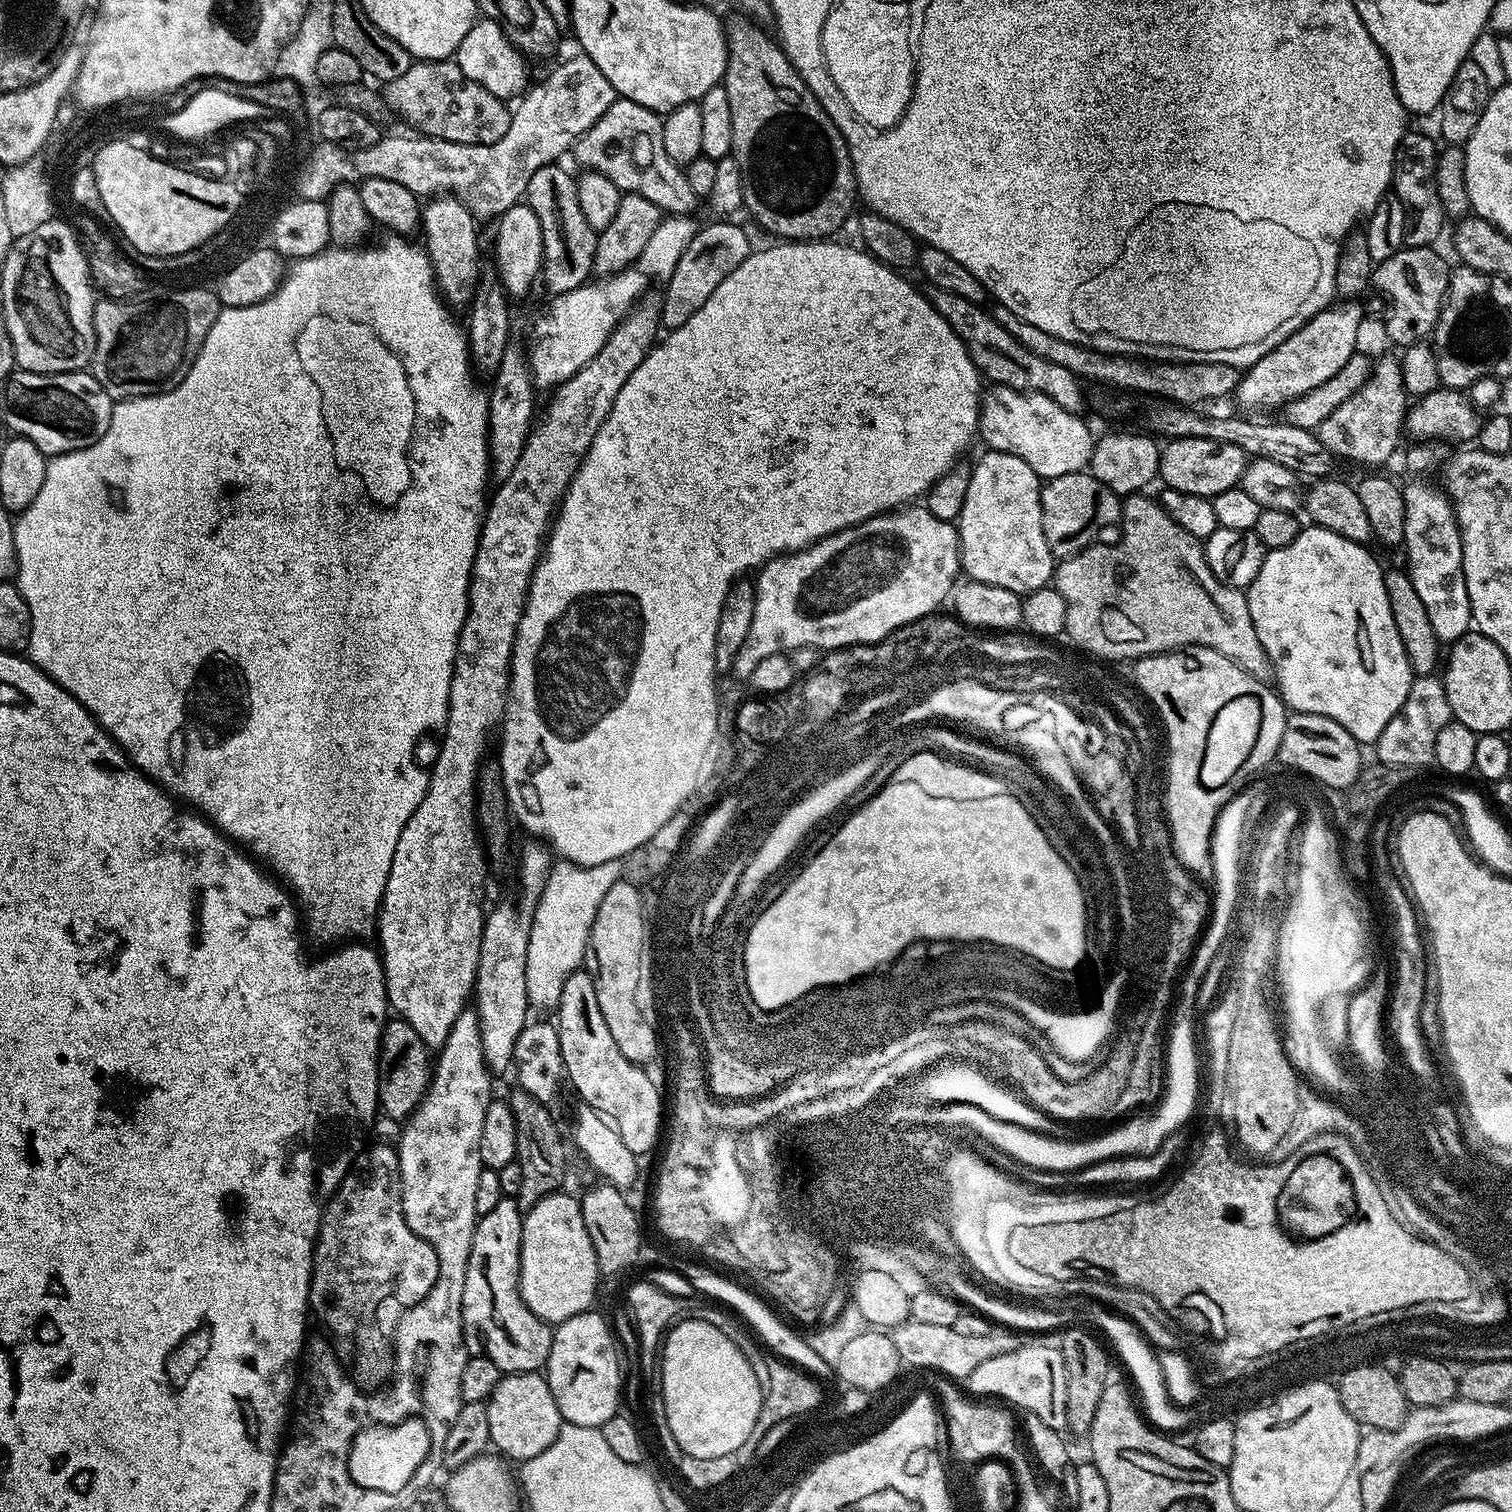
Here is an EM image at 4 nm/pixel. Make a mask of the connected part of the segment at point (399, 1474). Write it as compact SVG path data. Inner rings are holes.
M409 1416L394 1425L365 1425L352 1439L348 1459L350 1476L364 1489L380 1490L383 1494L396 1496L403 1489L403 1485L414 1479L430 1452L430 1446L428 1425L417 1416ZM380 1438L383 1438L384 1444L380 1444Z

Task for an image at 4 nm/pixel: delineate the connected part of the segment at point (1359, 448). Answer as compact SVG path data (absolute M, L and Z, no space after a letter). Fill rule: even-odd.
M1384 356L1377 359L1372 366L1372 376L1351 398L1346 398L1326 422L1322 422L1318 429L1320 441L1341 460L1353 460L1356 464L1384 464L1396 452L1396 447L1400 444L1400 432L1405 431L1404 418L1406 415L1406 393L1404 391L1404 379L1400 368L1400 360L1395 356Z

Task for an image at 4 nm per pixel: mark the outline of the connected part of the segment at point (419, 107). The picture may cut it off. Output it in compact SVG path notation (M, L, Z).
M451 59L435 62L414 62L406 74L387 81L382 95L385 105L392 108L409 124L409 129L436 140L459 144L493 144L510 130L512 112L509 105L499 100L486 86L466 78Z

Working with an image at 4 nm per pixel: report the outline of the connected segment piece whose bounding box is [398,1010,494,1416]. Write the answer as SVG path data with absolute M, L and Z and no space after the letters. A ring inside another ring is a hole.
M465 1010L462 1014L458 1014L458 1022L454 1022L444 1047L439 1049L434 1060L432 1081L428 1083L428 1091L424 1094L423 1102L412 1111L403 1125L404 1133L400 1136L400 1144L398 1143L400 1177L404 1183L402 1186L404 1217L410 1230L421 1236L436 1251L438 1258L438 1278L424 1296L428 1300L428 1308L424 1308L424 1316L428 1316L428 1320L436 1320L436 1332L428 1336L428 1340L436 1344L436 1348L432 1348L432 1368L428 1370L428 1384L440 1384L440 1396L428 1396L428 1404L432 1404L432 1400L440 1400L440 1404L432 1404L432 1408L440 1408L440 1416L448 1416L448 1412L444 1412L444 1384L456 1384L456 1392L462 1394L462 1366L466 1366L470 1355L470 1349L464 1345L466 1325L462 1290L466 1290L466 1266L478 1219L474 1194L478 1190L478 1178L482 1171L480 1163L482 1122L486 1122L488 1105L494 1099L492 1079L494 1079L493 1073L484 1057L480 1016L474 1010Z

